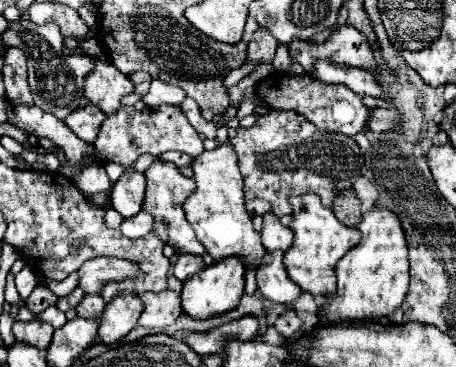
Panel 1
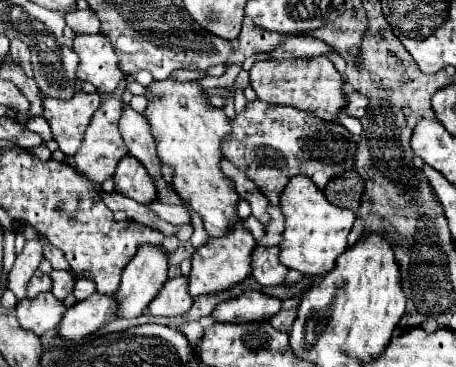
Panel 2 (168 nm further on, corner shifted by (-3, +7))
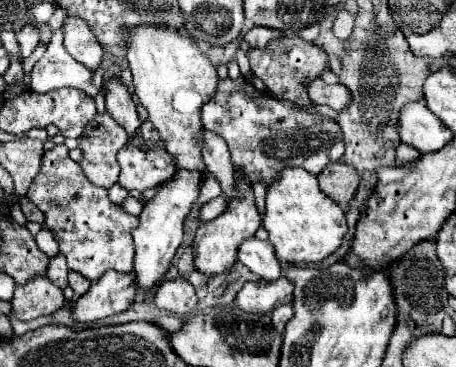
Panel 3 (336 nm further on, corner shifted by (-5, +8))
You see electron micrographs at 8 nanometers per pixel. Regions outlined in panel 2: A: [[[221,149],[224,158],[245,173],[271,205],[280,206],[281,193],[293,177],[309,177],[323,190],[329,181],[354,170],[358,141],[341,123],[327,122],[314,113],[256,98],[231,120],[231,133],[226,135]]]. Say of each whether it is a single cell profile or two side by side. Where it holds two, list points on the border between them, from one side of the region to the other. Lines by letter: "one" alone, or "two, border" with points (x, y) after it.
A: one

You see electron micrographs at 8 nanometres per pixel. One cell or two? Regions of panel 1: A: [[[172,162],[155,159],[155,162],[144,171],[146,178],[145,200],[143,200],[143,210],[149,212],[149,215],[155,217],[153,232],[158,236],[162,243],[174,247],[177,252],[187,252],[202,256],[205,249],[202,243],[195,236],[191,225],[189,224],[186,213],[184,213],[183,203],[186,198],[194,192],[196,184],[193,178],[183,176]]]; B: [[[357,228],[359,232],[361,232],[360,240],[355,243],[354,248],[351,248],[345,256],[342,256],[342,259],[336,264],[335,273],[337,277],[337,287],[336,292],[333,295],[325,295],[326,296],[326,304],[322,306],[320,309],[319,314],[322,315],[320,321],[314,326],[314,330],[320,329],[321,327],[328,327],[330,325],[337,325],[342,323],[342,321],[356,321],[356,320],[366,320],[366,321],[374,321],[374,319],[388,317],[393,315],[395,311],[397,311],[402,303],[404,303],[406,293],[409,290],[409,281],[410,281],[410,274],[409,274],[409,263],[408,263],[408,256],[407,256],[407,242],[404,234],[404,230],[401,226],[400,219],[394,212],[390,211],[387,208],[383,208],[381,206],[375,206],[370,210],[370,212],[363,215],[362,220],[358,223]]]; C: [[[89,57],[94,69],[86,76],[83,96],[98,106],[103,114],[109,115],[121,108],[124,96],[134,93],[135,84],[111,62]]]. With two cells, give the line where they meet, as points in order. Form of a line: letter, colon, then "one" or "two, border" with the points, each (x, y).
A: one
B: one
C: one

